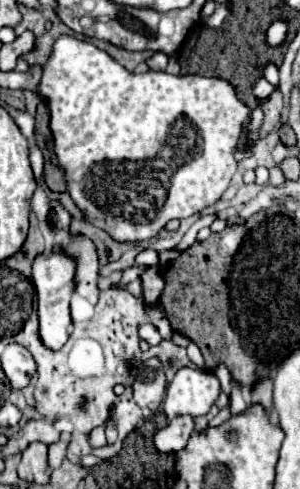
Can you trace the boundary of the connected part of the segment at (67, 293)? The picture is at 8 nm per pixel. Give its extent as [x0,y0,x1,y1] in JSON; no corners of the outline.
[33,247,77,349]

